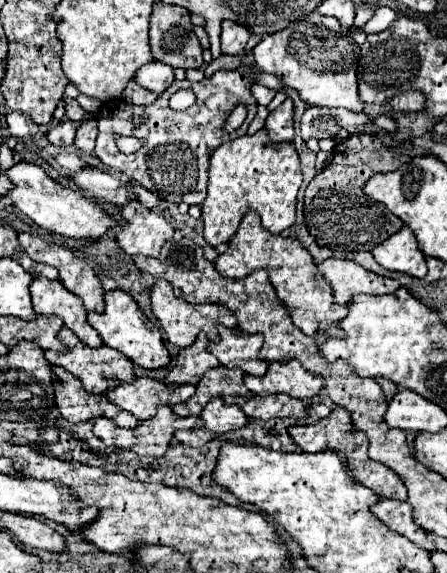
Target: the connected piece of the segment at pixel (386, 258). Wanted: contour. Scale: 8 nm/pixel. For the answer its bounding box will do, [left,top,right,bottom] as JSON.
[372,226,426,278]

